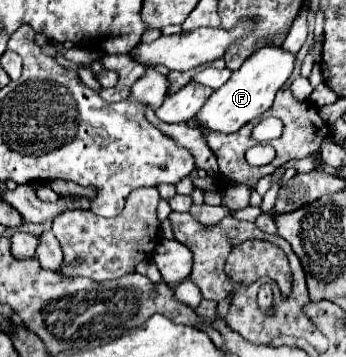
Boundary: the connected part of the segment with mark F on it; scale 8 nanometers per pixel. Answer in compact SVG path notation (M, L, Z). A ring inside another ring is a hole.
M268 46L268 48L254 52L250 58L244 60L244 64L238 70L234 70L232 78L222 88L214 90L210 100L198 112L196 120L206 130L216 130L216 132L224 132L224 134L232 134L232 132L240 130L246 122L262 116L262 112L266 112L272 106L274 94L292 76L294 66L296 66L296 54L284 50L282 46L278 46L278 48Z

